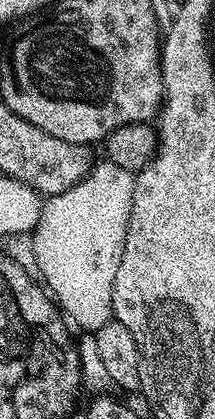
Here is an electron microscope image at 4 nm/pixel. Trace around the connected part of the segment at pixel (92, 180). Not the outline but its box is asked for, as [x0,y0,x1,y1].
[31,163,135,331]

